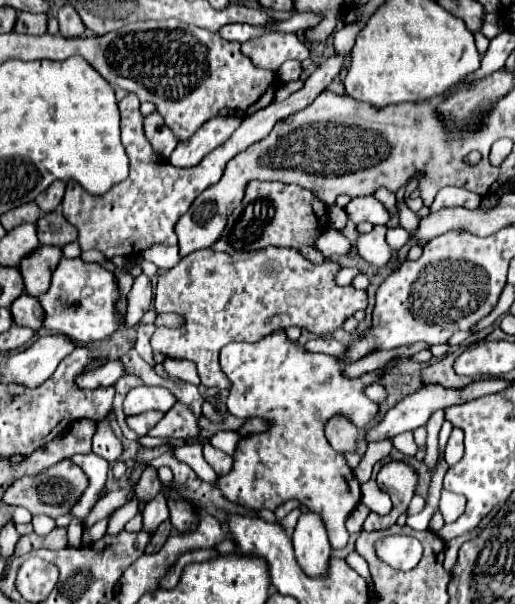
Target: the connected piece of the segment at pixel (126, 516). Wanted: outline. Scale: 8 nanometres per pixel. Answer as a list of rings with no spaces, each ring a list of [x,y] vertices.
[[[133,498],[131,502],[127,502],[125,506],[117,508],[117,510],[109,516],[109,524],[107,524],[107,532],[105,532],[105,534],[109,534],[109,536],[119,534],[119,532],[123,530],[123,526],[125,526],[137,512],[139,512],[139,502],[135,502],[135,498]]]

